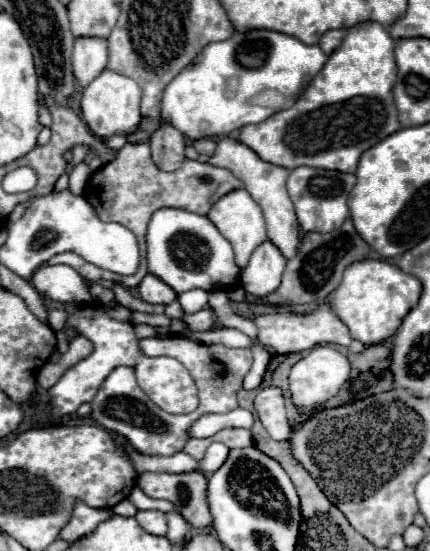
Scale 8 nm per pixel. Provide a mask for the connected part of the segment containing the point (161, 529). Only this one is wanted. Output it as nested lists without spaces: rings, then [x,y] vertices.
[[[138,511],[136,521],[150,535],[166,535],[166,517],[162,511]]]

